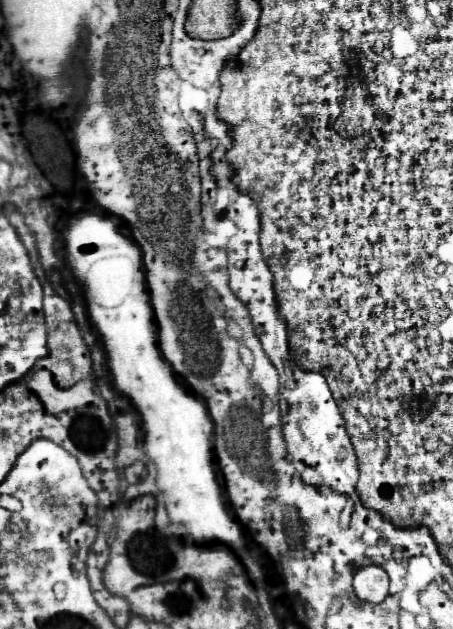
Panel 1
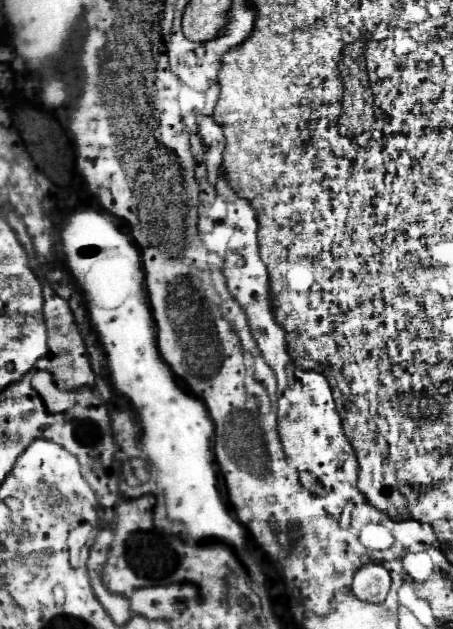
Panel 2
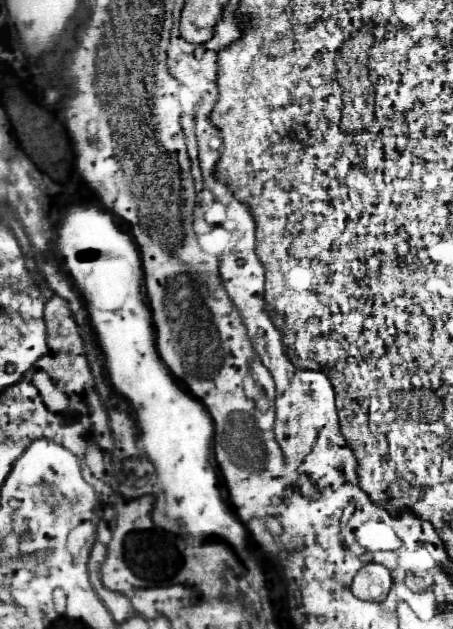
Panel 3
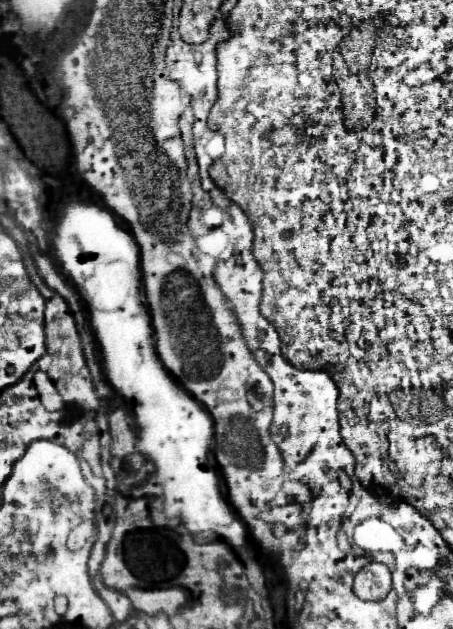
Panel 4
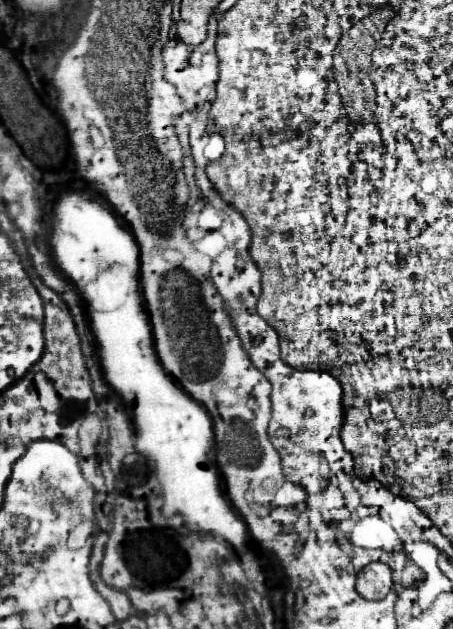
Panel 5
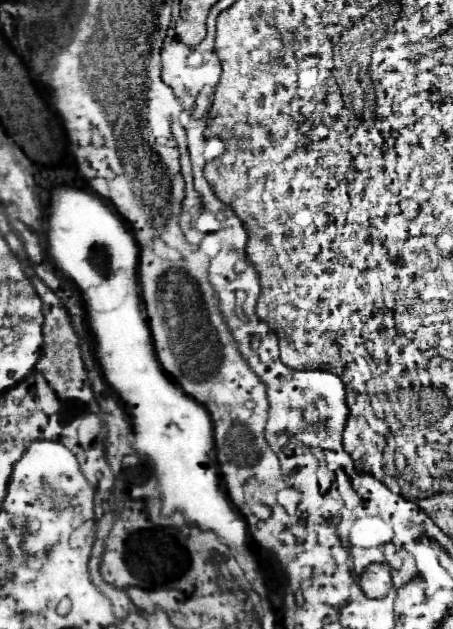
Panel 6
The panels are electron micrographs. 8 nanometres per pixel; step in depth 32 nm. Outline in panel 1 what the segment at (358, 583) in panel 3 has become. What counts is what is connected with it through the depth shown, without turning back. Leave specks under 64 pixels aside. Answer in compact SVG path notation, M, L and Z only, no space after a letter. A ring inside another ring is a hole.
M380 566L360 568L354 574L354 592L364 602L382 602L388 594L388 574Z

